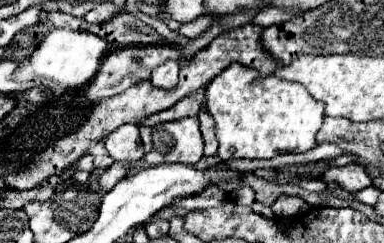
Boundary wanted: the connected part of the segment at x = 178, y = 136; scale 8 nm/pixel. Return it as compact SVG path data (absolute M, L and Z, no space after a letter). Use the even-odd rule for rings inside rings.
M197 117L165 121L155 127L143 125L139 131L145 149L143 161L149 165L195 165L203 157L203 137Z

